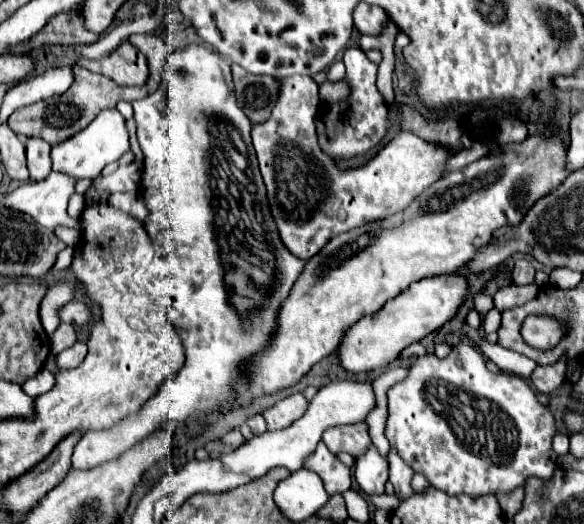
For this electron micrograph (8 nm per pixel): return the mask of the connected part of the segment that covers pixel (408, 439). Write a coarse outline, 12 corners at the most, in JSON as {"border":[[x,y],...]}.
{"border":[[472,344],[416,358],[386,438],[446,494],[548,480],[554,416]]}

